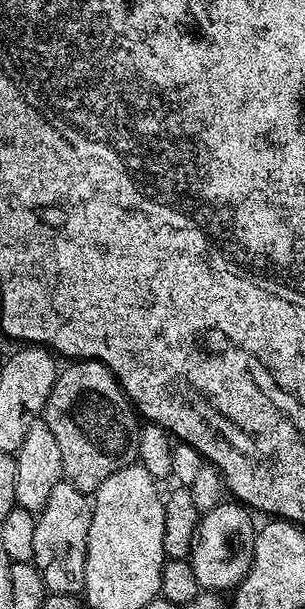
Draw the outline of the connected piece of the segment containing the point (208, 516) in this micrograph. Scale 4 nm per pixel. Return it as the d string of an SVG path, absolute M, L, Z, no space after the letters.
M224 501L202 512L199 526L195 528L195 544L191 547L189 562L193 577L197 577L197 585L204 592L230 592L246 577L251 567L251 515L252 512L238 501Z

